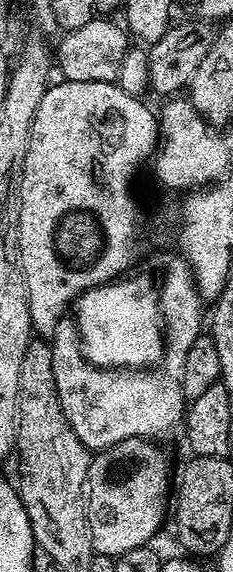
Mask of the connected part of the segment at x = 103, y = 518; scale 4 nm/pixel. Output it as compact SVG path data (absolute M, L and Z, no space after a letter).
M136 438L126 439L118 441L110 447L104 450L97 450L95 454L91 456L89 461L89 475L87 486L87 508L89 527L93 533L93 549L97 555L110 555L117 556L122 553L130 553L130 549L138 549L139 547L149 546L153 542L152 538L156 535L156 530L160 527L160 522L164 519L164 506L169 506L170 503L170 483L168 487L168 455L162 448L158 447L157 442L154 442L151 438Z

